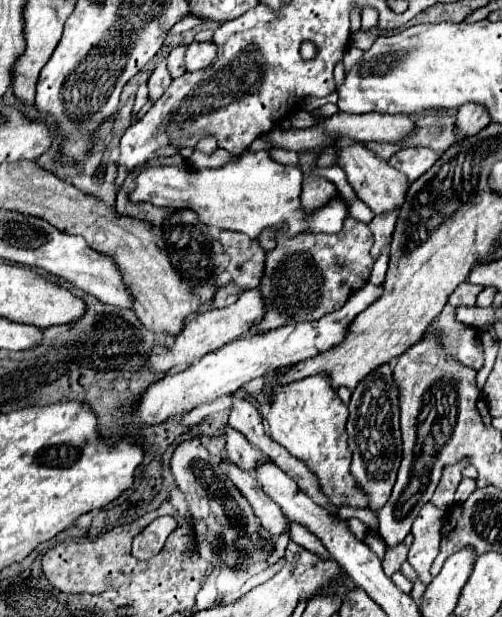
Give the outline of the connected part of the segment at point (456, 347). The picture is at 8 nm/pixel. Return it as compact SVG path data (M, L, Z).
M446 305L444 311L438 315L436 323L428 329L428 331L442 331L442 343L448 349L450 355L454 355L460 363L472 367L472 369L480 369L482 367L482 345L478 345L474 341L476 329L470 329L462 323L458 323L454 319L454 307Z

